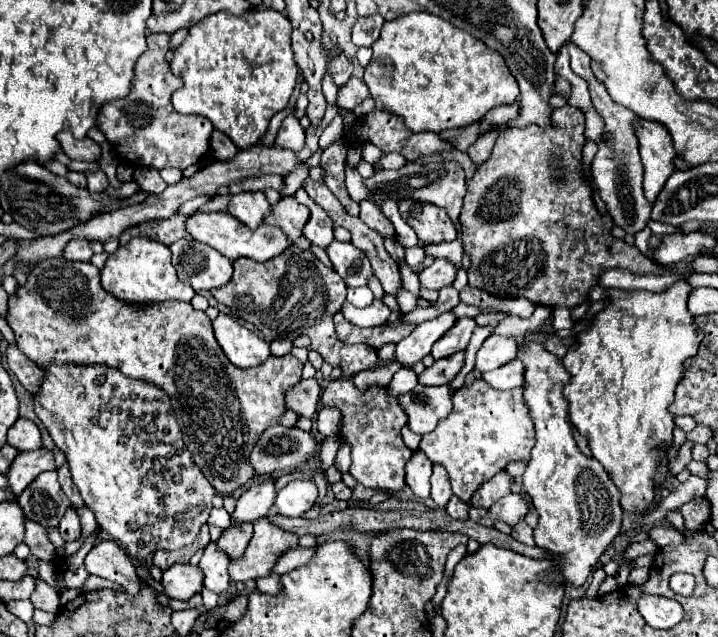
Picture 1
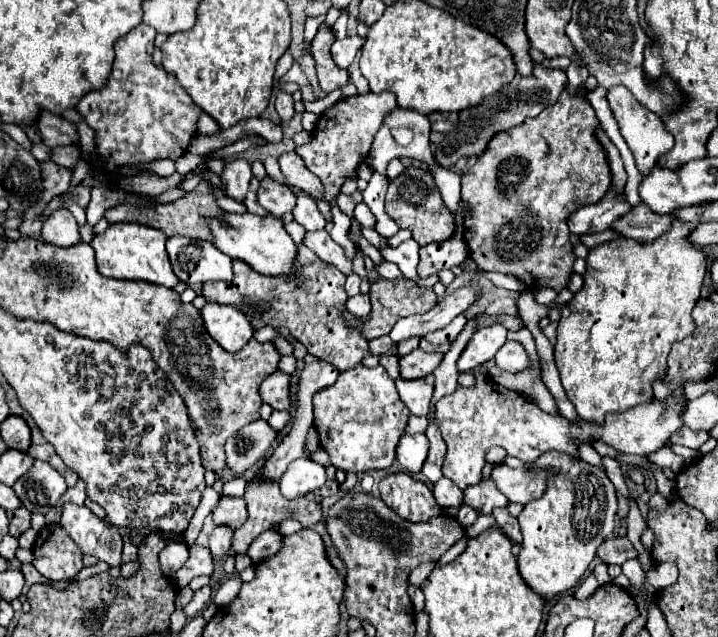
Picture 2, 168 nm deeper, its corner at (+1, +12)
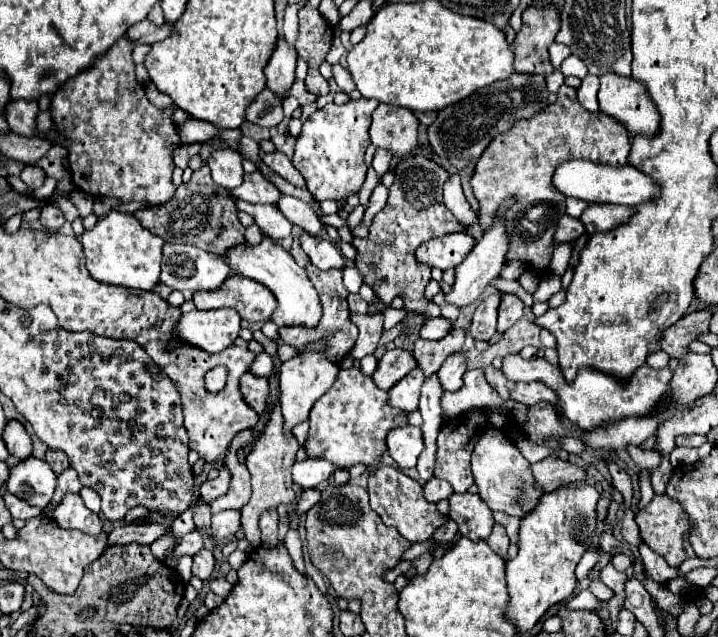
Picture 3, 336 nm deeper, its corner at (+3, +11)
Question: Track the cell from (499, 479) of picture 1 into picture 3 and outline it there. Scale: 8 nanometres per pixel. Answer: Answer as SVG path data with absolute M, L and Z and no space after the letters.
M462 493L462 495L450 495L450 517L458 523L458 533L462 537L468 537L472 541L488 539L494 519L492 511L480 501L480 497L472 493Z

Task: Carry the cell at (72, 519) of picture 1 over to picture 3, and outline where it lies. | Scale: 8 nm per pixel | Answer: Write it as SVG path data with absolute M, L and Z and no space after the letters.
M66 493L54 509L54 521L64 529L80 529L88 535L102 533L102 519L86 509L78 493Z

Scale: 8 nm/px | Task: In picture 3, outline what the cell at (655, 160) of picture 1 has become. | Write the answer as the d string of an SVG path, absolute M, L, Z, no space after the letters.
M606 73L600 77L600 91L598 91L598 103L600 111L618 119L632 135L636 133L656 133L656 127L660 127L660 115L652 101L652 97L646 91L646 85L640 83L634 77L622 77L616 73Z

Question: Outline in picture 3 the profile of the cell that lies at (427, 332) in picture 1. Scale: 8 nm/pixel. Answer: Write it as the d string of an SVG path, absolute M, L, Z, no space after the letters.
M510 197L510 199L504 199L500 203L500 209L496 211L494 215L494 223L484 231L480 243L470 251L470 255L456 267L456 283L452 287L452 291L446 295L446 301L456 305L456 307L464 307L464 305L470 305L474 301L480 299L484 287L496 279L500 275L500 269L506 261L506 253L508 253L508 247L510 247L510 239L508 239L508 233L506 233L506 211L516 203L516 197Z

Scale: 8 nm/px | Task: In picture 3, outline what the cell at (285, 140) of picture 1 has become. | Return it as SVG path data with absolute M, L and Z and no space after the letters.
M280 33L276 39L276 47L264 67L264 75L268 79L268 87L284 99L284 93L294 83L294 69L296 69L296 49L286 43L286 37Z

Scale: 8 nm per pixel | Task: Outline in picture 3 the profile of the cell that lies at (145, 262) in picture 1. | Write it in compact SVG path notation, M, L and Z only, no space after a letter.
M110 211L108 215L100 217L90 231L80 235L80 243L86 255L86 267L96 281L142 291L150 291L154 285L158 285L164 241L144 229L134 215Z

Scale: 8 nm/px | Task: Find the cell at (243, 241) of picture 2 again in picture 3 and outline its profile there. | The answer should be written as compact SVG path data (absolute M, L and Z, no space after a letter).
M264 237L262 243L256 247L238 245L236 249L230 249L226 253L226 259L232 269L240 271L244 277L250 277L250 279L262 283L264 287L268 287L274 293L278 307L274 309L270 321L274 321L278 327L296 327L296 325L316 327L320 323L322 305L318 301L318 293L316 293L312 281L306 275L306 269L298 267L294 257L288 251L284 251L278 243Z

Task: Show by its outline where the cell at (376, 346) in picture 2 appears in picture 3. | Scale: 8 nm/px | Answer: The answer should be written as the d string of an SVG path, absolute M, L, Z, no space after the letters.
M350 313L350 319L358 327L358 331L360 331L356 345L350 351L350 357L360 361L362 357L366 357L366 355L376 351L376 345L378 345L380 335L382 335L384 315L368 317L368 315L362 315L362 313Z

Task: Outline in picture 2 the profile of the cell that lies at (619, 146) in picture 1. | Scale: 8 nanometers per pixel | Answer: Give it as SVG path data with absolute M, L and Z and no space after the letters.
M612 186L606 196L592 206L580 208L570 216L570 232L574 234L590 234L590 232L604 232L624 214L628 214L632 206L626 200L626 194L618 194Z

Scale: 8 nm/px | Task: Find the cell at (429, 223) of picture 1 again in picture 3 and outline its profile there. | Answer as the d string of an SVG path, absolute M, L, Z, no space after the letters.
M422 155L400 159L394 169L394 183L388 189L386 207L374 215L366 239L354 237L352 245L358 249L356 265L366 277L366 285L374 287L374 293L384 303L390 303L398 295L422 299L424 287L430 281L430 267L420 267L414 251L432 237L464 229L442 201L442 185L448 177L450 173L446 169Z

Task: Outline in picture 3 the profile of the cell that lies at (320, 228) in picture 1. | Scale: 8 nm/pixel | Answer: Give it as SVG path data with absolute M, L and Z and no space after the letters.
M282 195L282 197L278 199L278 205L276 205L276 207L282 211L282 215L284 215L290 223L302 227L302 229L304 229L306 233L310 233L310 235L316 235L318 231L324 229L324 225L318 221L318 215L312 211L312 207L310 207L308 203L304 203L304 201L296 199L296 197Z

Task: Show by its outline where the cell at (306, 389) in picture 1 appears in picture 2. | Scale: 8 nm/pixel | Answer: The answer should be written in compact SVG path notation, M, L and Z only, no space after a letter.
M274 372L274 376L268 376L266 382L260 388L260 396L264 402L268 402L276 410L288 410L292 404L290 398L290 374Z

